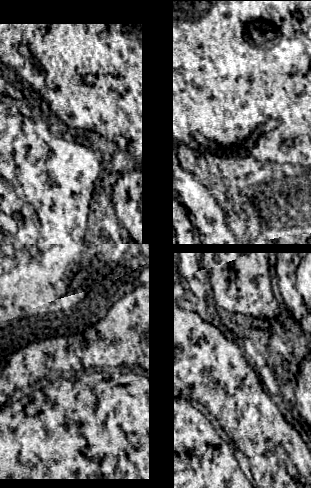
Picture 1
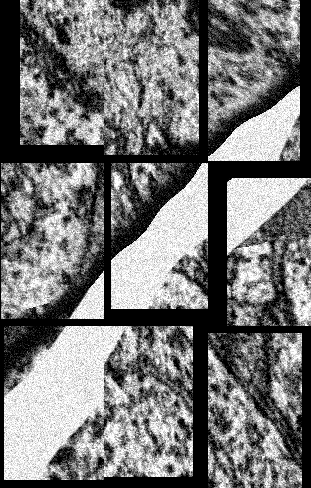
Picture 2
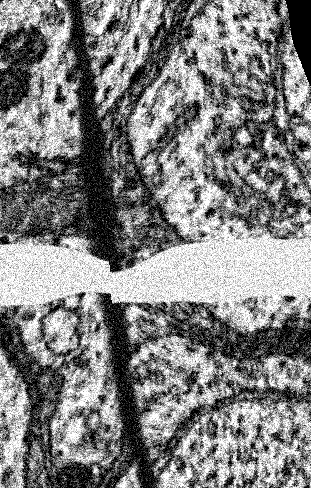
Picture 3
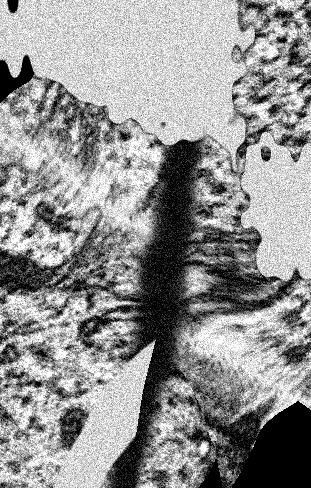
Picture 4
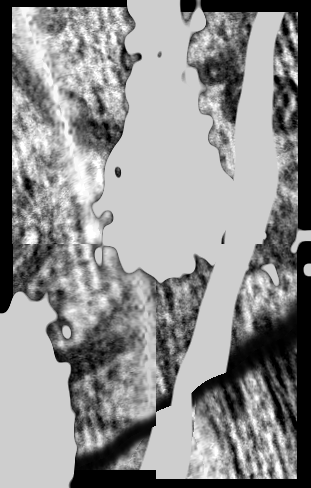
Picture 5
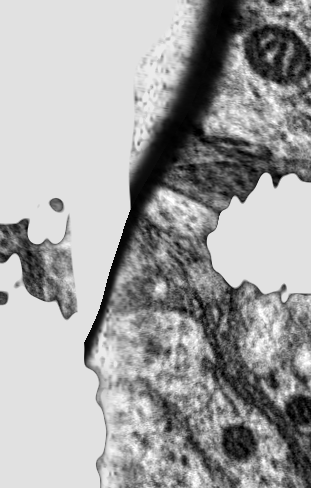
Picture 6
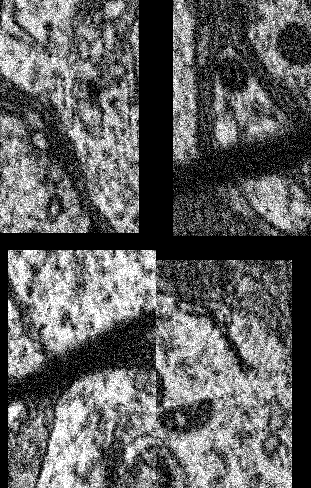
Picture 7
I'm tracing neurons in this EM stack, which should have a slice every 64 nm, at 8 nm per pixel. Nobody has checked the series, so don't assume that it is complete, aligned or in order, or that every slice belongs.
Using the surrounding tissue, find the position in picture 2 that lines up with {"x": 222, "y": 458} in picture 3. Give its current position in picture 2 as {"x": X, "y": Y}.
{"x": 146, "y": 436}

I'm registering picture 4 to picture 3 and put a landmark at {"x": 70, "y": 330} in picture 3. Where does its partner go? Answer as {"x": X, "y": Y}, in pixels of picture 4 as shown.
{"x": 297, "y": 343}

